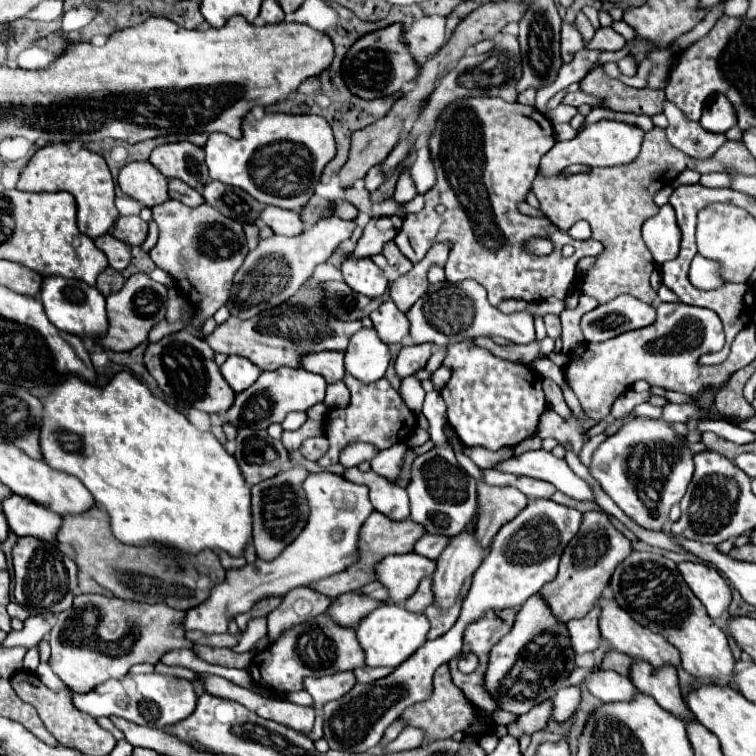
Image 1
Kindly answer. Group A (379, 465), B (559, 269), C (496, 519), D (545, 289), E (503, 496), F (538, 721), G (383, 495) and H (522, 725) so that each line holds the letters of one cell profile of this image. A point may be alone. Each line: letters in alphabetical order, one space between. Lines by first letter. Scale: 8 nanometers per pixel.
A
B D
C E
F H
G

